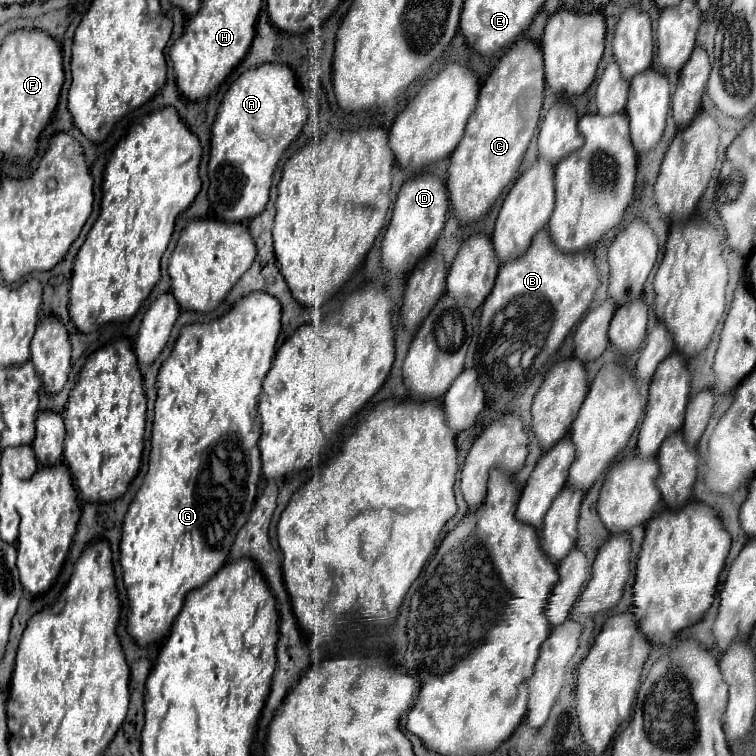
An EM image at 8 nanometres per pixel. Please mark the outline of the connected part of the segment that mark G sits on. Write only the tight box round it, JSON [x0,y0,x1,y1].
[120,292,280,648]

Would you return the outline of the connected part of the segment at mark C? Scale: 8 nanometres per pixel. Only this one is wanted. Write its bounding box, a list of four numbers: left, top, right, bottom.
[448,38,544,224]

